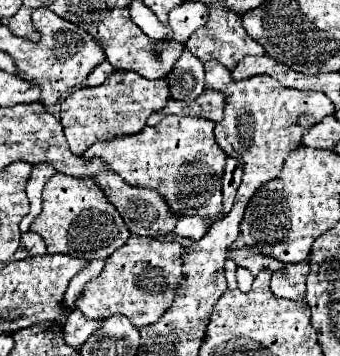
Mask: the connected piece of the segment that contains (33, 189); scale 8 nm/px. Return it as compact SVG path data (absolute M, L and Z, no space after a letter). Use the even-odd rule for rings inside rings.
M33 166L33 174L27 182L27 194L29 194L29 202L31 202L31 212L23 218L21 222L21 232L27 232L31 222L41 214L41 190L47 184L47 180L55 174L55 170L51 166Z

